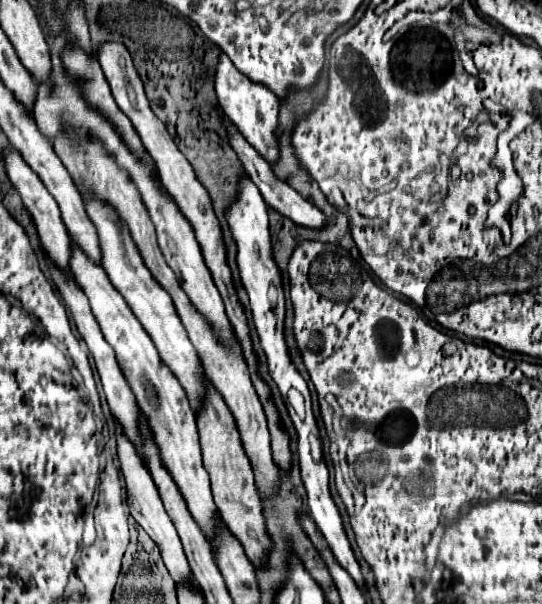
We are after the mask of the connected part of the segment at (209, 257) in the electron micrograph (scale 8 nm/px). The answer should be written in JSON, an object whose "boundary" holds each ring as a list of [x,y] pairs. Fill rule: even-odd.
{"boundary":[[[106,43],[106,45],[100,45],[98,47],[98,63],[102,65],[102,71],[106,73],[106,81],[110,83],[110,91],[114,93],[114,101],[118,101],[118,107],[122,109],[122,113],[126,113],[126,117],[130,117],[134,129],[138,129],[138,135],[142,137],[142,145],[146,145],[146,151],[152,155],[154,163],[158,165],[158,173],[160,173],[160,179],[162,179],[162,185],[166,185],[166,191],[170,195],[174,195],[174,199],[178,201],[184,217],[192,223],[194,227],[194,233],[196,233],[196,239],[202,247],[202,253],[204,253],[204,261],[214,277],[214,283],[224,299],[224,305],[226,305],[226,315],[230,317],[230,323],[234,325],[234,331],[238,335],[238,339],[242,341],[242,347],[244,347],[244,355],[246,355],[246,361],[250,365],[250,373],[252,373],[252,381],[254,381],[254,387],[260,395],[260,401],[264,405],[264,411],[266,411],[266,417],[268,417],[268,427],[270,427],[270,435],[272,435],[272,457],[274,457],[274,463],[282,469],[288,469],[290,467],[290,439],[284,431],[280,431],[278,427],[278,415],[276,415],[276,409],[272,405],[272,401],[268,399],[270,397],[270,389],[266,383],[262,383],[262,379],[256,375],[256,357],[254,353],[250,351],[250,337],[248,337],[248,323],[246,323],[246,317],[244,317],[244,311],[242,311],[242,305],[238,303],[238,297],[234,293],[234,287],[232,287],[232,275],[230,275],[230,269],[226,265],[226,255],[224,255],[224,241],[222,241],[222,229],[220,229],[220,223],[212,211],[212,203],[210,203],[210,197],[206,193],[206,189],[200,185],[200,181],[196,181],[196,175],[192,171],[192,167],[188,165],[188,159],[178,151],[178,147],[174,145],[174,139],[170,137],[170,133],[166,131],[164,123],[152,113],[150,105],[148,105],[148,99],[144,95],[144,85],[142,85],[142,79],[140,75],[136,73],[134,69],[134,63],[132,63],[132,57],[128,53],[128,49],[122,45],[122,43]]]}

